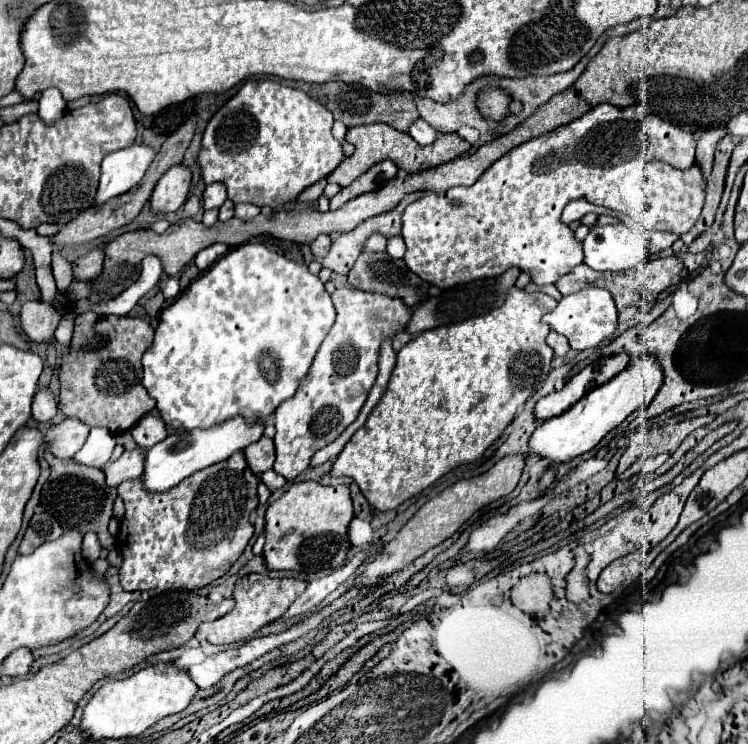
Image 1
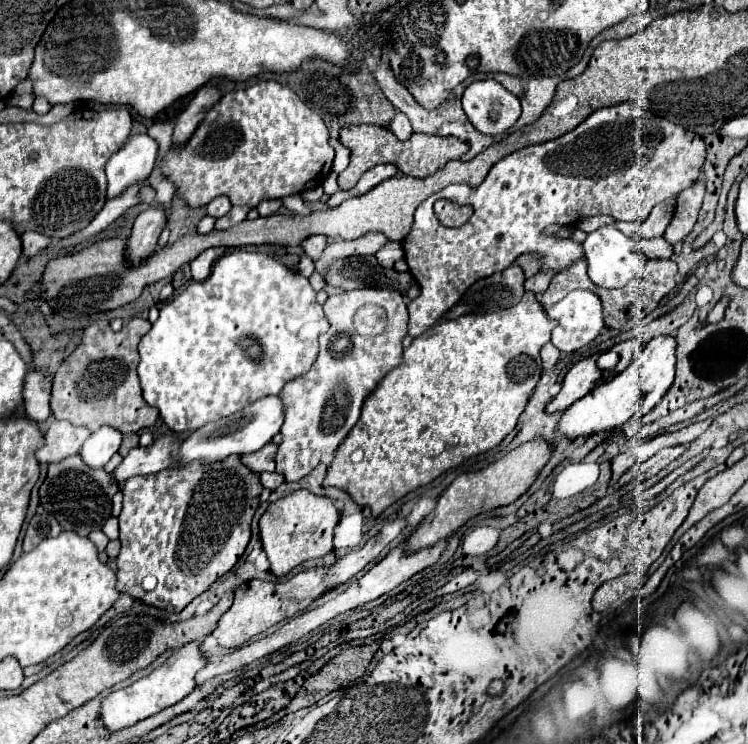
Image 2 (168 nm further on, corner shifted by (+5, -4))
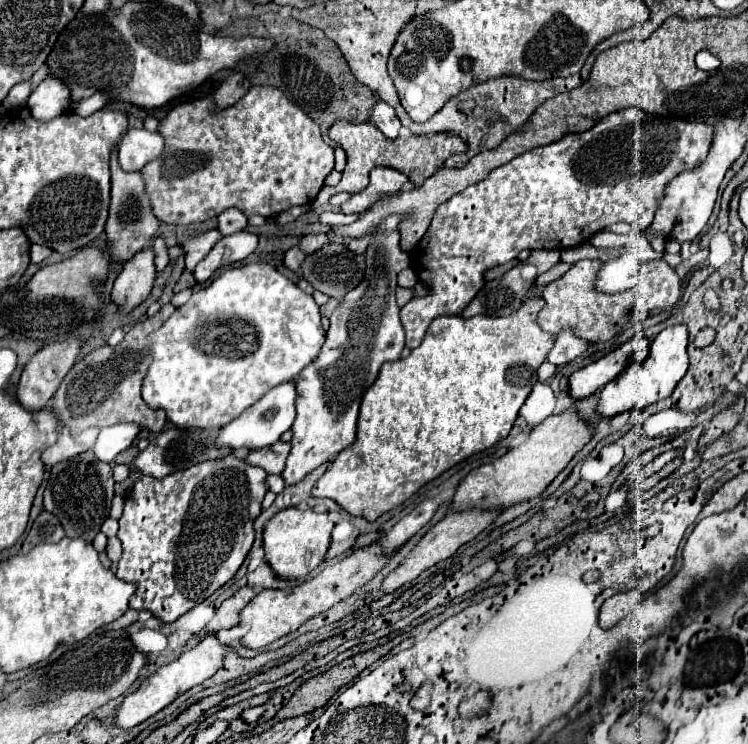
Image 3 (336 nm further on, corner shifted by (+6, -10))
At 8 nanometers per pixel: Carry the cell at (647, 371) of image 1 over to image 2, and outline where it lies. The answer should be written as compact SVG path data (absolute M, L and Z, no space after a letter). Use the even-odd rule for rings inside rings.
M659 335L653 337L639 355L631 361L631 365L615 375L611 381L595 387L591 393L587 393L583 399L575 401L569 409L563 411L563 417L559 421L559 431L565 433L571 439L577 437L589 437L599 431L609 431L619 425L623 425L629 417L633 415L647 415L669 391L673 377L675 377L675 349L677 349L677 339L671 335Z

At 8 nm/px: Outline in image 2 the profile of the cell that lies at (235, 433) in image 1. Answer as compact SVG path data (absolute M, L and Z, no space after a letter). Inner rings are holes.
M279 395L275 397L263 397L259 401L255 401L253 405L247 405L247 409L233 413L231 417L207 423L205 427L197 429L195 433L191 433L181 449L179 449L179 461L177 467L183 467L195 459L201 459L205 463L213 463L213 461L221 461L229 455L245 455L245 453L255 453L259 451L259 447L267 445L281 429L285 421L285 407Z

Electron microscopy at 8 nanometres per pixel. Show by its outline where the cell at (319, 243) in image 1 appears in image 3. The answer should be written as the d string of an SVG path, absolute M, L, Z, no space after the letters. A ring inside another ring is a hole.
M320 233L320 235L304 235L298 247L300 247L300 249L306 253L306 255L310 255L310 253L318 251L320 247L324 247L326 243L328 243L326 233Z

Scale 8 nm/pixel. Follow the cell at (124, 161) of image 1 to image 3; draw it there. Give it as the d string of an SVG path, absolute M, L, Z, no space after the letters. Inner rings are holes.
M130 129L118 145L118 161L124 171L140 171L148 161L158 159L164 149L164 139L160 133L150 133L146 129Z

